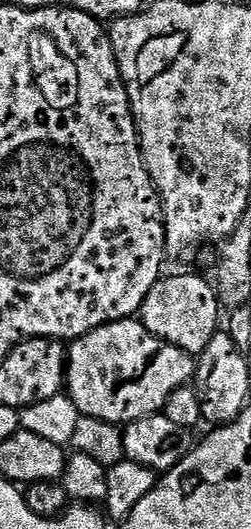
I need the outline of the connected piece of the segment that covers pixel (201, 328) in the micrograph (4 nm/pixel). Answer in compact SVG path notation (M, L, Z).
M174 274L171 278L159 278L152 292L148 292L140 311L140 321L146 325L148 332L152 332L160 340L180 348L186 354L197 356L204 348L208 348L208 340L212 340L212 336L219 333L218 310L220 311L218 292L211 283L209 286L198 274Z

